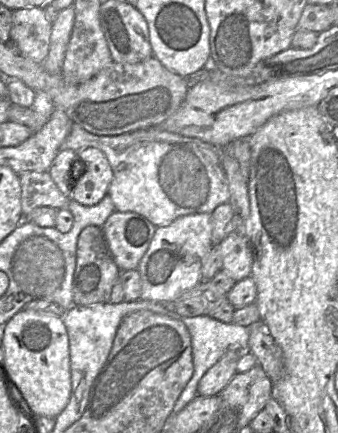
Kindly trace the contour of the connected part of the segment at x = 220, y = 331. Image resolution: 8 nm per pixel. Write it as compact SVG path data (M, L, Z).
M170 311L170 315L172 315L173 319L182 321L191 335L194 364L194 373L174 405L172 412L172 415L174 415L180 412L195 398L196 395L198 395L197 389L199 381L226 352L231 350L236 350L239 352L249 351L249 329L242 325L223 323L211 316L206 315L184 317L172 311Z

